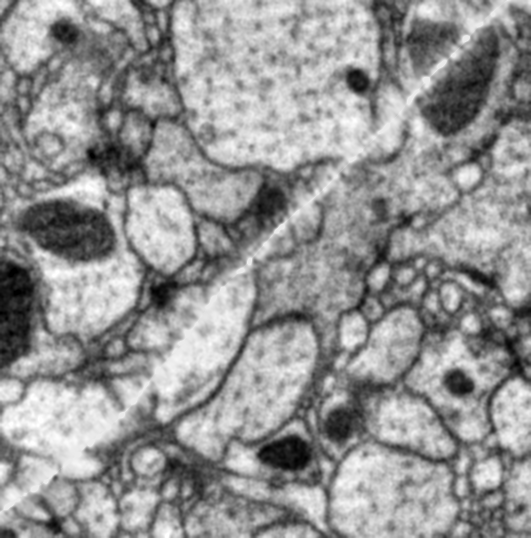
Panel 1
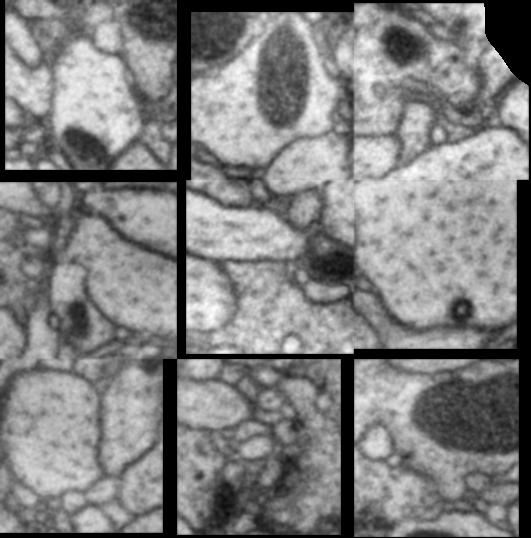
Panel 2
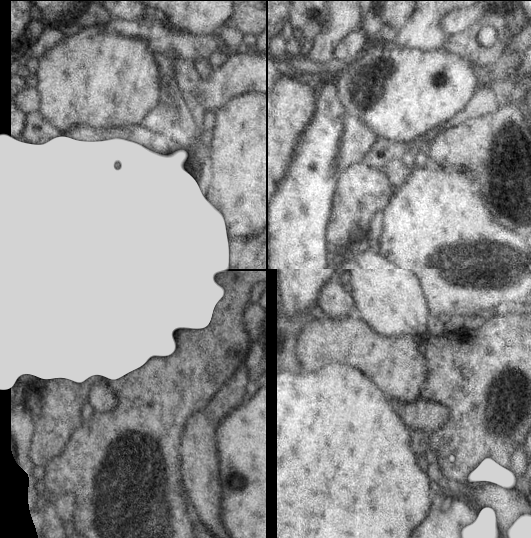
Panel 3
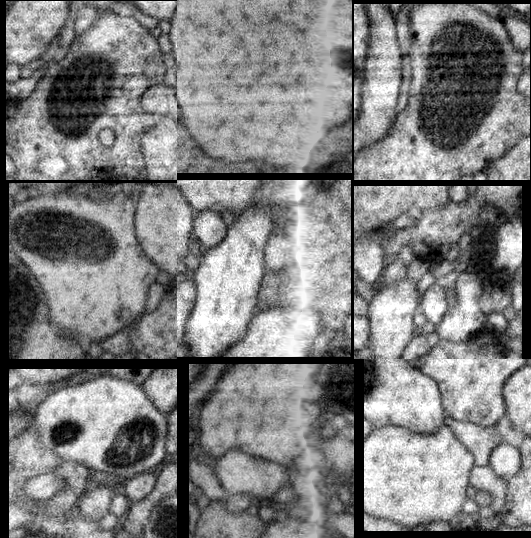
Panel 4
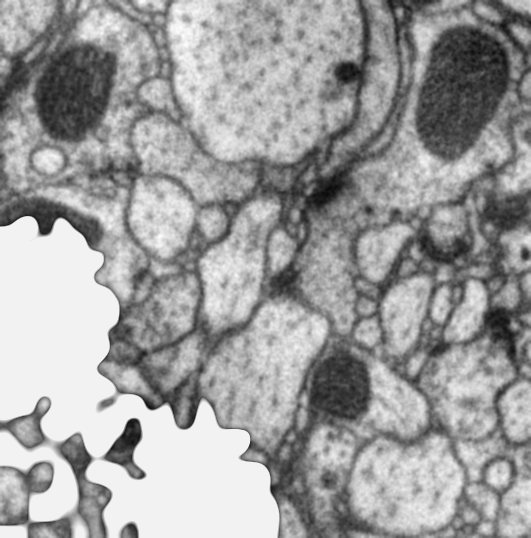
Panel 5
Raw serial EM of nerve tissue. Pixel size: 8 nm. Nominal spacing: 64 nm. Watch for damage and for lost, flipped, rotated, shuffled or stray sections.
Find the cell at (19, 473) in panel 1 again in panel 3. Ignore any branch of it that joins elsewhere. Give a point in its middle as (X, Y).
(423, 29)

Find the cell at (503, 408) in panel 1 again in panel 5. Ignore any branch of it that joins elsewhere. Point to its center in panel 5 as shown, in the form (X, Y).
(527, 409)

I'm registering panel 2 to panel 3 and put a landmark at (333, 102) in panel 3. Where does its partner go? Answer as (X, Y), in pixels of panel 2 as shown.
(100, 201)

